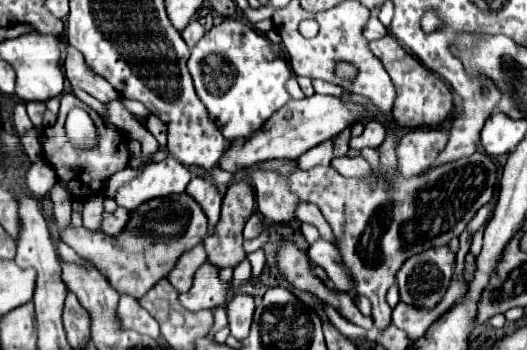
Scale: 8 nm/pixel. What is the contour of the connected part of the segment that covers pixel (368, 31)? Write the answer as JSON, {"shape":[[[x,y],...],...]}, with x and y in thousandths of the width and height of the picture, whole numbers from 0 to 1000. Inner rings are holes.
{"shape":[[[702,51],[702,57],[694,63],[687,97],[691,97],[691,109],[694,109],[698,120],[706,120],[706,114],[717,114],[717,109],[729,109],[729,103],[736,97],[736,86],[732,86],[732,74],[721,69],[717,51]]]}

